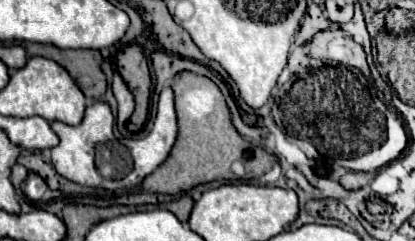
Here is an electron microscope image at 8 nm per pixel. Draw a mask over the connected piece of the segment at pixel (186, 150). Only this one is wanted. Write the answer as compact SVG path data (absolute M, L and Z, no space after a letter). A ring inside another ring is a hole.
M180 72L172 82L172 90L176 96L178 138L166 162L142 180L142 190L178 194L212 180L234 180L236 174L232 172L232 164L236 160L244 162L248 178L258 178L272 168L276 156L268 154L262 148L254 148L248 140L244 140L238 134L238 130L232 126L230 110L224 102L224 96L210 78L192 72ZM246 150L254 150L252 160L244 160Z

